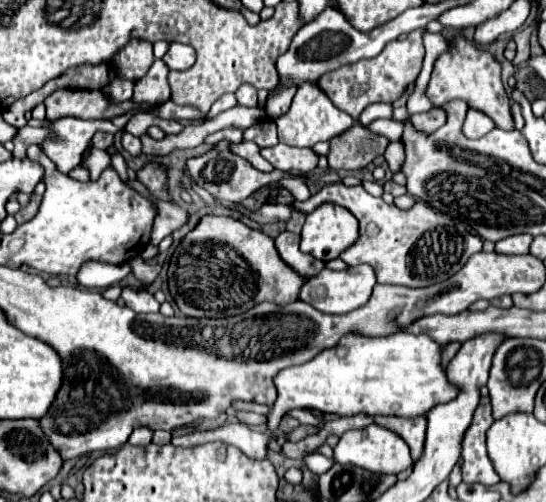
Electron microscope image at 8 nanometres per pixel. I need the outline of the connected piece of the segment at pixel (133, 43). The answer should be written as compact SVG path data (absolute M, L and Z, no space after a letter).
M130 39L124 47L120 47L114 55L114 67L118 69L116 73L124 79L142 79L146 71L150 69L154 55L152 55L152 45L144 39Z

